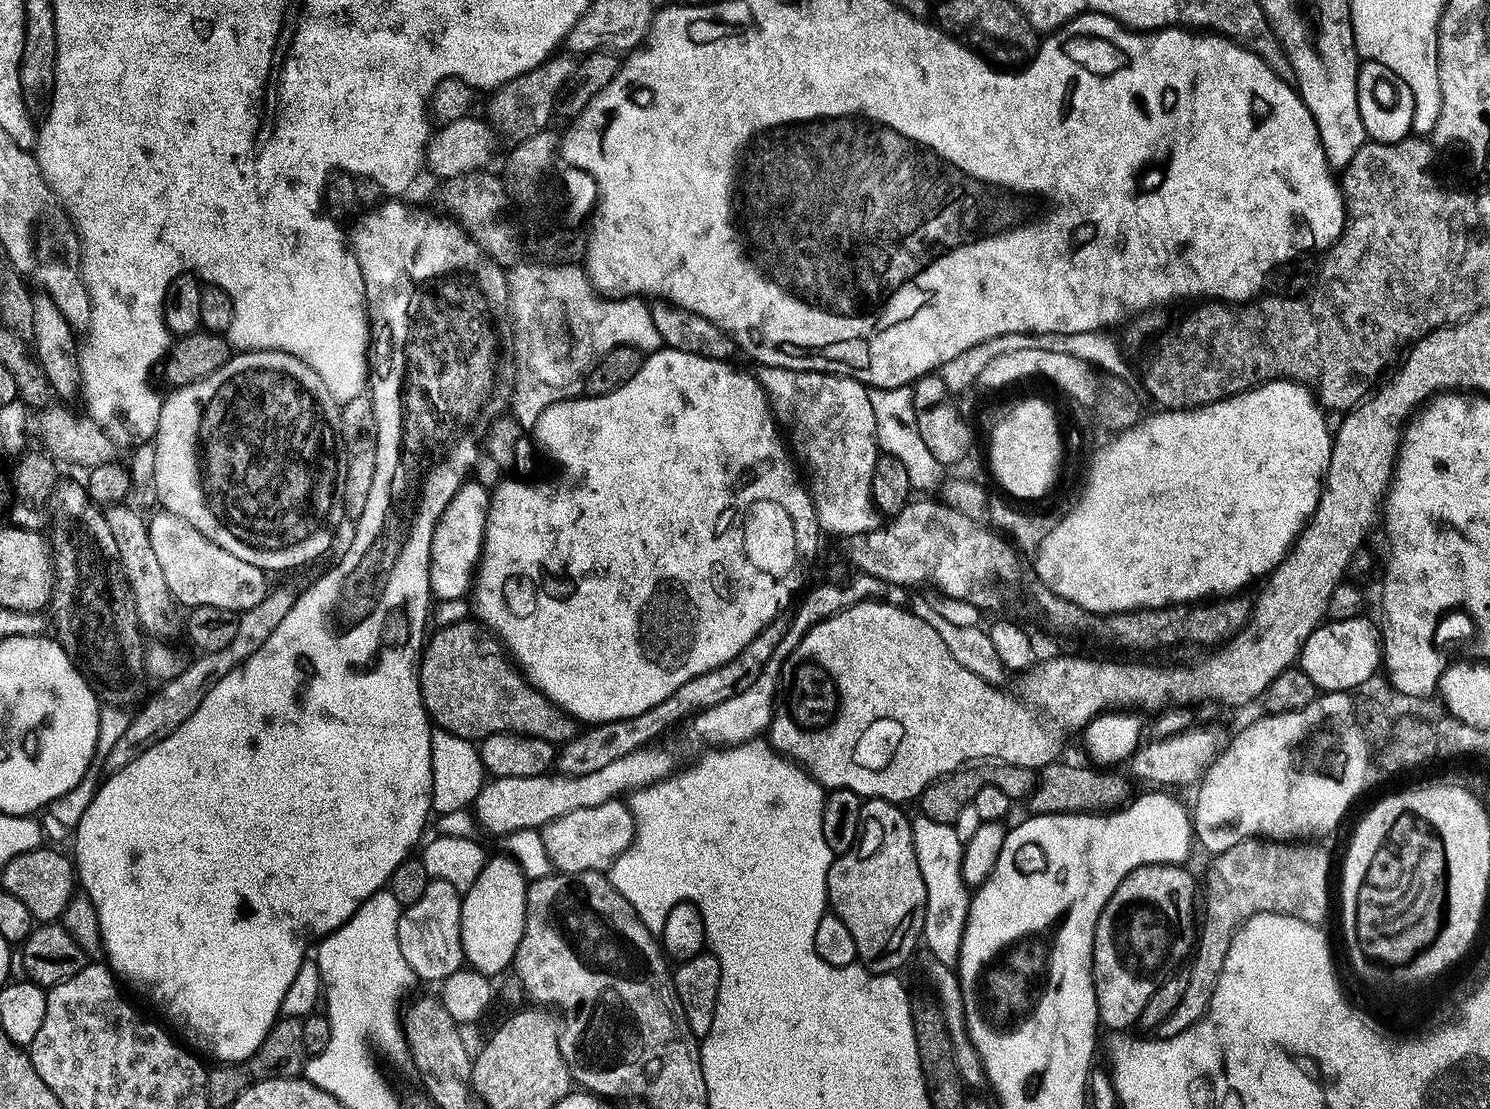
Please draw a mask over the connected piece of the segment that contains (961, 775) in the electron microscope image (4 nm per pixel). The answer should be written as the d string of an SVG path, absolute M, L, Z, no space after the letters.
M981 760L973 762L940 780L929 784L923 796L918 801L919 811L934 822L955 825L958 822L958 814L962 810L973 807L975 799L986 787L998 787L1003 794L1013 802L1027 801L1036 789L1037 773L1030 768L1022 766L1010 766L1000 760Z

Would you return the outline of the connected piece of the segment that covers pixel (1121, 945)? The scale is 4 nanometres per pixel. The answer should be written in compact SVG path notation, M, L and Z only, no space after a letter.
M1152 864L1149 868L1140 868L1125 878L1114 898L1110 898L1096 927L1092 963L1100 1023L1107 1031L1109 1028L1112 1032L1120 1032L1116 1034L1124 1034L1127 1028L1135 1029L1150 998L1154 998L1164 981L1179 969L1176 967L1193 955L1198 940L1198 912L1196 916L1196 880L1188 870L1174 864Z

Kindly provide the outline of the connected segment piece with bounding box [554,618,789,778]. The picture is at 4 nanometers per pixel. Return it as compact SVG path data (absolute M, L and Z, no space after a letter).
M781 618L774 621L730 663L686 682L686 686L682 686L682 690L670 694L670 698L666 698L666 702L654 706L654 710L646 710L646 714L642 714L638 718L589 727L583 734L574 737L570 743L559 745L554 765L555 771L561 776L570 778L586 778L586 774L598 774L598 770L606 770L606 766L610 766L610 762L618 762L618 758L626 758L640 748L649 747L653 742L659 741L656 739L663 732L670 731L675 724L682 723L684 719L687 721L699 710L713 708L722 702L730 702L730 698L742 695L746 690L750 690L750 686L754 686L754 682L759 676L765 675L767 668L764 667L776 660L776 652L784 640L784 635L788 632L788 626L787 619Z

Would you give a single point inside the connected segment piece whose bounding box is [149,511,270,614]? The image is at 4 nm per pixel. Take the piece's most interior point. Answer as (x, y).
(199, 574)

